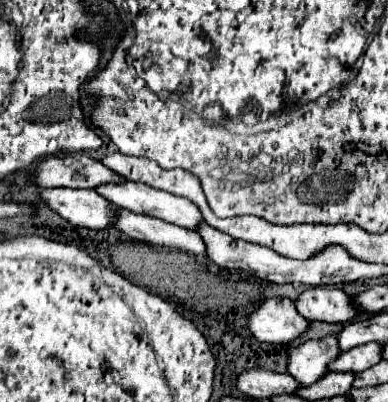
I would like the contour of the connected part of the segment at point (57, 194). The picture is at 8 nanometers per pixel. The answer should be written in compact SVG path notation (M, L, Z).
M49 188L39 192L41 200L57 212L61 218L73 226L101 230L109 226L109 214L113 206L99 198L95 190L69 190L69 188Z

